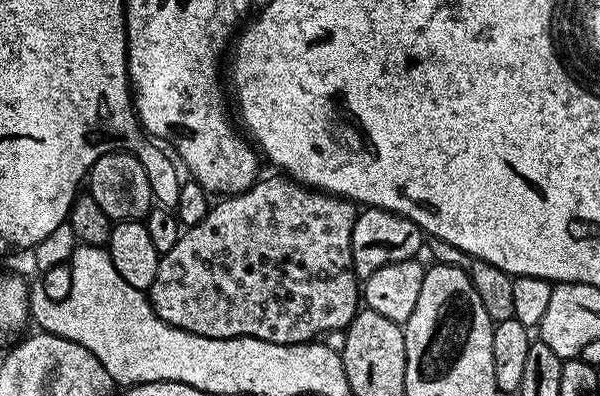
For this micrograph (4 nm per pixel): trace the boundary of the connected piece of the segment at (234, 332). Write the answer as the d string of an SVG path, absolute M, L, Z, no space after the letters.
M273 174L265 180L265 178L259 179L253 186L246 189L244 192L236 192L227 195L218 205L216 203L210 206L207 210L207 214L203 220L196 222L195 225L187 227L179 236L176 246L172 247L172 250L161 253L158 257L158 269L156 270L156 278L152 282L152 286L148 290L150 297L150 304L154 308L155 314L161 318L164 322L168 322L172 326L176 326L180 330L184 330L188 334L200 334L204 338L220 338L221 340L227 340L228 338L240 338L241 336L247 336L248 338L257 338L257 340L263 340L264 342L276 342L277 344L309 344L317 341L319 338L325 337L329 332L341 333L345 328L350 325L352 318L360 311L360 277L354 273L354 263L352 262L352 226L358 221L359 209L356 207L353 200L346 200L343 196L332 196L329 192L319 192L316 188L307 188L304 184L298 184L294 180L290 179L285 174Z

